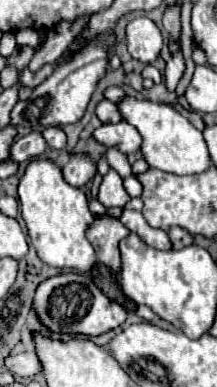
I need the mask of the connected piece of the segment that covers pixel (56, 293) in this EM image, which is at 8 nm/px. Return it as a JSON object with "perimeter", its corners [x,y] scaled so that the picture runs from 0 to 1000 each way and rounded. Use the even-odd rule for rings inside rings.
{"perimeter":[[[272,705],[207,721],[161,757],[161,798],[189,829],[263,860],[346,860],[346,866],[465,866],[502,850],[548,845],[585,824],[585,798],[539,778],[475,762],[475,752],[419,726],[419,716],[373,705]]]}

